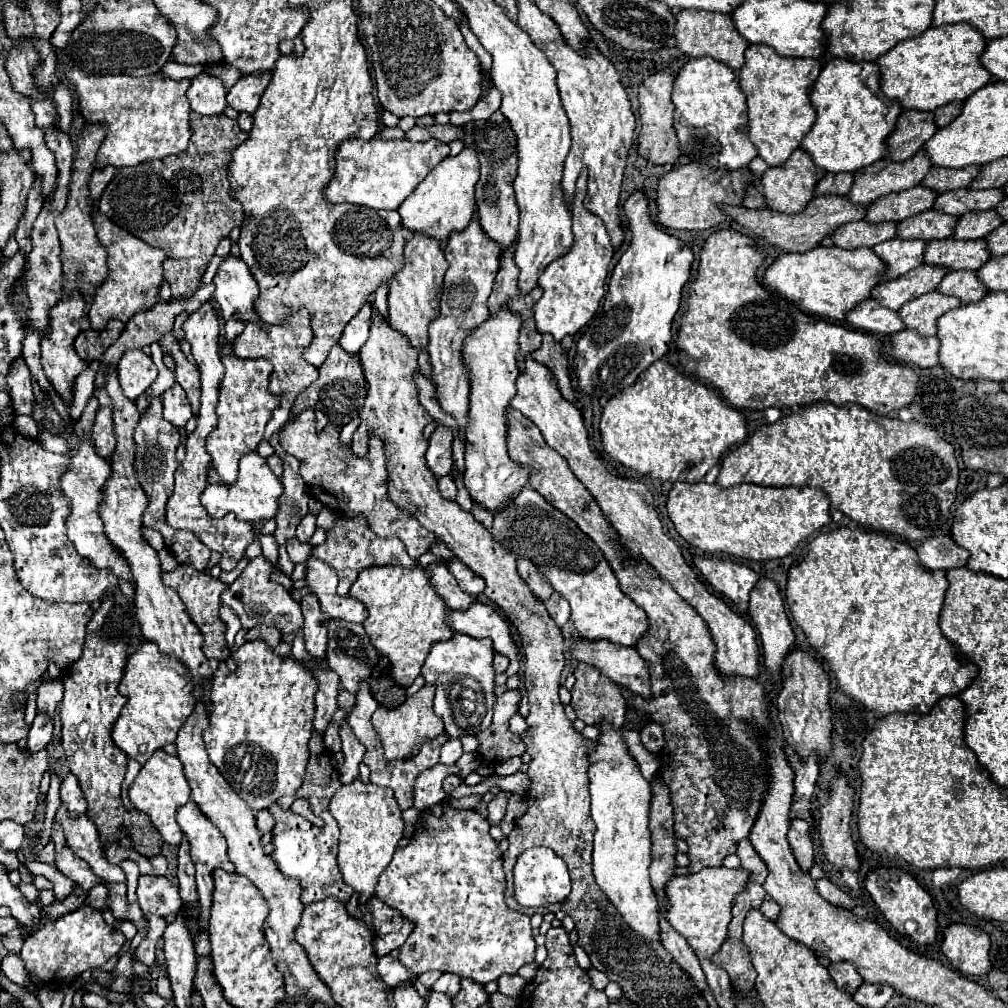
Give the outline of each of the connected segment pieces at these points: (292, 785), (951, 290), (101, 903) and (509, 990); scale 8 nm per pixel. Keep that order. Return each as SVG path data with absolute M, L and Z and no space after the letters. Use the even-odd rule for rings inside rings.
M262 639L248 641L232 651L232 658L238 663L235 671L218 671L212 679L212 715L210 725L204 731L206 749L210 761L218 767L228 785L248 803L250 809L270 809L276 799L284 795L294 795L302 781L306 763L310 757L308 741L312 737L312 719L314 719L314 695L316 679L312 671L300 665L296 659L276 655Z
M966 269L950 271L938 285L938 291L944 295L954 295L962 299L962 303L980 301L988 293L988 289L980 283L980 279L976 279L976 273Z
M100 883L100 885L94 885L94 887L86 893L84 903L90 905L90 907L94 907L94 909L98 909L98 911L104 911L104 909L108 907L106 899L108 899L108 889Z
M502 975L498 979L498 991L506 997L520 997L526 981L520 975Z

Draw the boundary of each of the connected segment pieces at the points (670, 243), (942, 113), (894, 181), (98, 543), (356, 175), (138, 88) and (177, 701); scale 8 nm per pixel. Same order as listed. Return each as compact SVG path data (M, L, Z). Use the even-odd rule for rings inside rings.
M634 191L626 199L624 211L630 221L632 241L612 271L602 313L594 319L594 327L588 325L582 333L574 357L578 391L600 399L610 399L636 383L640 373L668 353L672 321L694 263L694 251L650 219L648 201L642 191Z
M954 101L954 103L948 103L948 105L944 105L944 107L938 107L938 109L934 111L934 115L936 115L936 125L938 125L938 127L946 127L946 125L952 123L960 113L962 113L962 103L960 103L960 101Z
M918 151L906 161L876 161L870 167L854 173L854 185L848 193L848 199L858 205L870 205L880 197L920 185L930 169L932 161L928 155L924 155L924 151Z
M44 397L44 407L46 407L46 429L52 431L56 437L66 439L72 445L72 453L70 457L70 471L64 473L62 477L62 493L72 501L72 513L66 521L66 529L68 529L68 539L74 543L76 551L82 557L88 557L90 563L98 569L110 569L118 579L124 579L128 583L134 585L130 567L126 561L122 561L120 553L116 551L116 547L110 543L110 539L104 535L104 523L100 523L100 491L104 489L104 483L108 481L108 475L112 475L112 467L108 459L102 459L96 455L94 451L94 443L90 437L86 437L84 441L80 441L76 437L76 433L72 431L70 435L60 435L60 427L62 427L62 419L60 415L54 411L52 403L48 397Z
M348 139L336 151L336 173L324 193L332 203L354 203L370 209L398 209L420 181L424 181L428 171L448 155L450 147L436 139L426 143L412 143L408 139Z
M66 71L64 77L68 83L72 83L80 97L80 111L86 121L92 121L96 125L108 127L108 135L98 149L96 155L96 169L102 169L108 165L112 167L132 167L150 159L162 159L168 155L176 155L188 149L188 141L192 135L190 129L190 103L186 97L186 91L190 87L190 79L174 81L170 77L164 77L162 73L148 75L144 79L128 77L128 75L90 75L84 71Z
M142 643L128 657L124 677L118 685L120 695L124 695L128 701L112 731L116 747L122 749L130 759L136 759L144 765L156 749L174 743L180 727L186 723L196 707L196 697L192 695L192 689L192 673L184 669L184 663L180 663L180 659L162 655L156 643ZM144 745L150 745L150 749L142 751Z

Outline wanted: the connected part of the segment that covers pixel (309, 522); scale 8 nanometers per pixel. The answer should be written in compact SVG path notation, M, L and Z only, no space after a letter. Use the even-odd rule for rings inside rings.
M308 513L308 515L300 521L298 531L296 531L296 537L298 537L302 543L306 543L306 541L314 535L314 531L316 531L316 515Z

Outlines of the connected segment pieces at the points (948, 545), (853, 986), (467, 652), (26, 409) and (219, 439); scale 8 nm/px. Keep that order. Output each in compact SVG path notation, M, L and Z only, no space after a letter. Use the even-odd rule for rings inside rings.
M938 535L938 537L926 539L918 547L918 557L926 569L948 571L948 569L964 567L968 563L970 555L966 549L956 545L948 535Z
M830 963L830 965L828 965L828 971L830 971L836 987L844 989L844 991L850 993L850 995L852 995L852 993L860 987L860 983L862 983L862 979L860 979L856 967L852 967L852 963Z
M454 633L450 641L434 643L428 659L422 667L422 675L432 685L436 683L434 711L444 721L446 733L450 737L476 735L490 727L492 723L492 707L494 707L494 677L496 671L492 667L494 647L490 639L474 639L462 633Z
M22 357L12 363L10 375L8 375L8 385L10 385L10 397L12 397L16 413L32 415L32 409L34 409L32 377L30 377L30 369L26 367Z
M234 353L222 357L222 363L226 367L226 375L220 387L220 399L216 405L216 413L218 413L218 427L208 435L208 453L212 455L212 465L218 471L218 475L226 481L226 483L234 483L238 477L238 463L242 459L242 455L252 453L258 449L260 441L264 439L264 427L266 423L272 419L272 411L276 407L280 407L280 399L278 395L272 395L268 391L268 379L272 375L272 363L266 359L240 359Z

